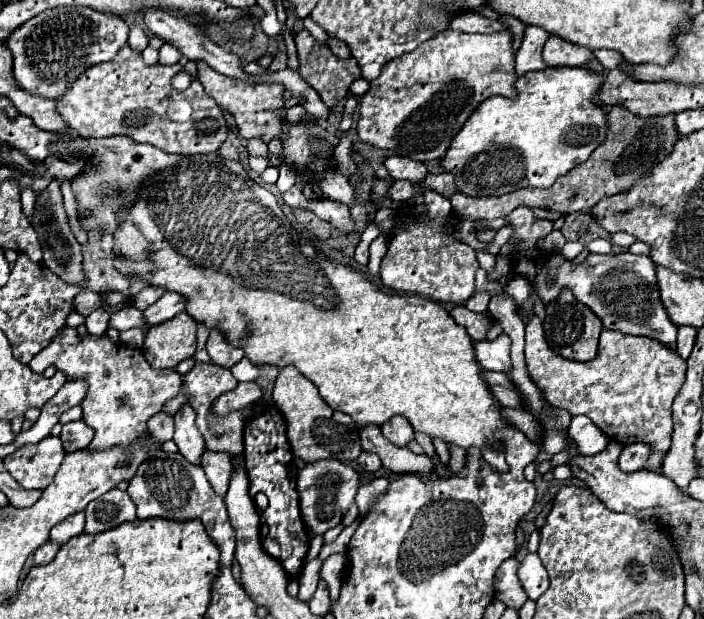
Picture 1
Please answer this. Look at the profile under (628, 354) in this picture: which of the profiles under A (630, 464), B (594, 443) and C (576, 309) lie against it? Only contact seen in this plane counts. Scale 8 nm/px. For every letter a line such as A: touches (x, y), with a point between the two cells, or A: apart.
A: touches (643, 443)
B: touches (594, 424)
C: touches (563, 355)

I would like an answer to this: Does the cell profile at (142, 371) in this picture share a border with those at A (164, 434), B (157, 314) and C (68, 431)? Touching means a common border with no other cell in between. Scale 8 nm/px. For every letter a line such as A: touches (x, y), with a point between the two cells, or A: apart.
A: touches (147, 422)
B: apart
C: touches (91, 429)

